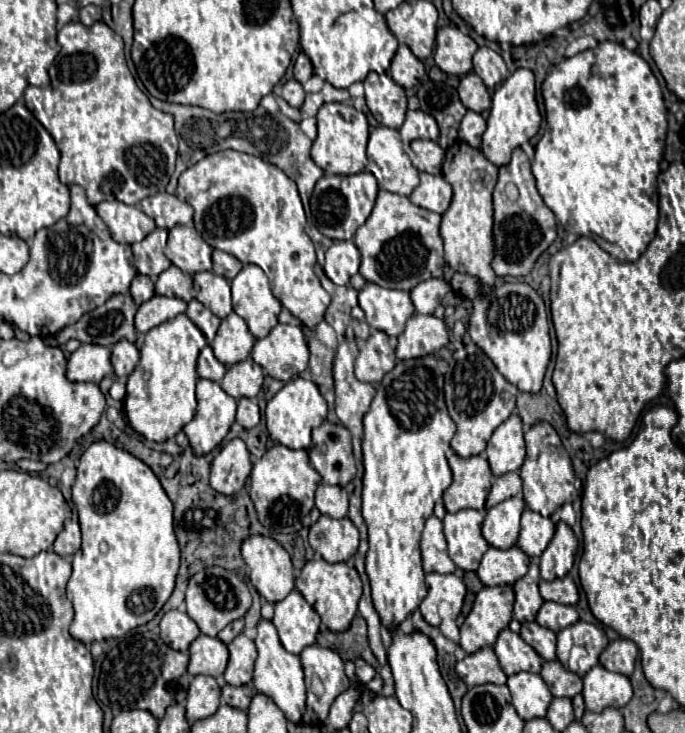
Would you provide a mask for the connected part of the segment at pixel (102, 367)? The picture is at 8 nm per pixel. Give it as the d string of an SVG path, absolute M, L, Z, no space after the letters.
M81 345L67 361L67 379L77 383L99 383L113 371L109 355L111 353L107 347Z

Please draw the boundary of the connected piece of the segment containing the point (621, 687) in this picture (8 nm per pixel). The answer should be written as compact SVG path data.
M595 665L583 677L583 699L587 709L593 713L601 713L607 707L623 709L631 697L631 681L621 673L613 673L601 665Z

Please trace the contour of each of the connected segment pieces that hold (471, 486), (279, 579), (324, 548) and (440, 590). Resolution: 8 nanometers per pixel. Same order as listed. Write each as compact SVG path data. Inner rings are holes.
M453 451L447 453L449 467L453 471L453 483L443 493L445 509L457 513L461 509L477 509L485 513L487 495L493 483L493 473L485 455L461 459Z
M253 537L253 539L245 539L243 543L243 559L249 567L249 579L255 585L255 589L259 591L259 595L267 601L267 603L277 603L281 599L285 599L293 589L295 589L295 577L293 577L293 565L291 565L291 557L289 553L273 539L269 537Z
M321 515L321 519L315 525L311 525L311 529L309 529L309 545L327 563L349 561L355 555L357 547L359 547L359 531L357 531L357 527L353 527L349 517L345 517L345 519L329 519L327 515Z
M429 573L425 577L425 585L427 585L427 597L423 599L423 603L419 607L423 619L433 627L441 625L441 618L457 619L461 613L461 607L463 607L465 593L467 593L463 579L459 579L453 573L449 573L449 575ZM451 607L453 607L453 615L451 615Z

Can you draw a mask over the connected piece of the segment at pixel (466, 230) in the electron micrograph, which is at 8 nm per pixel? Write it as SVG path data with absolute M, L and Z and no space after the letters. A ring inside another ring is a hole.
M463 141L453 143L447 149L445 163L443 163L443 177L453 187L453 201L451 207L443 213L441 221L441 237L445 245L445 261L451 269L459 273L467 273L479 279L481 293L491 293L497 275L491 267L493 263L493 201L491 193L497 183L497 167L485 159L479 149L469 147Z

